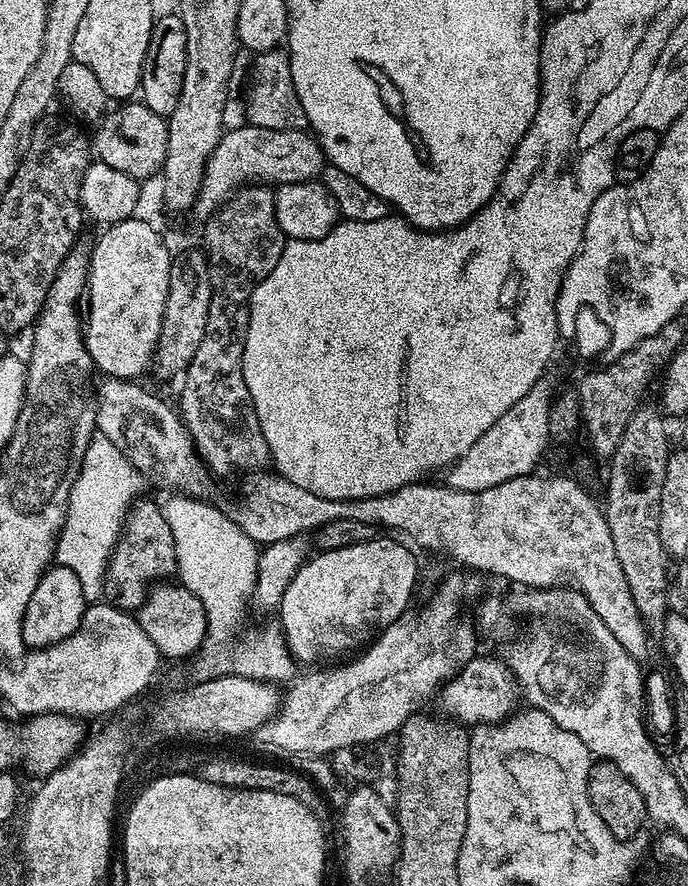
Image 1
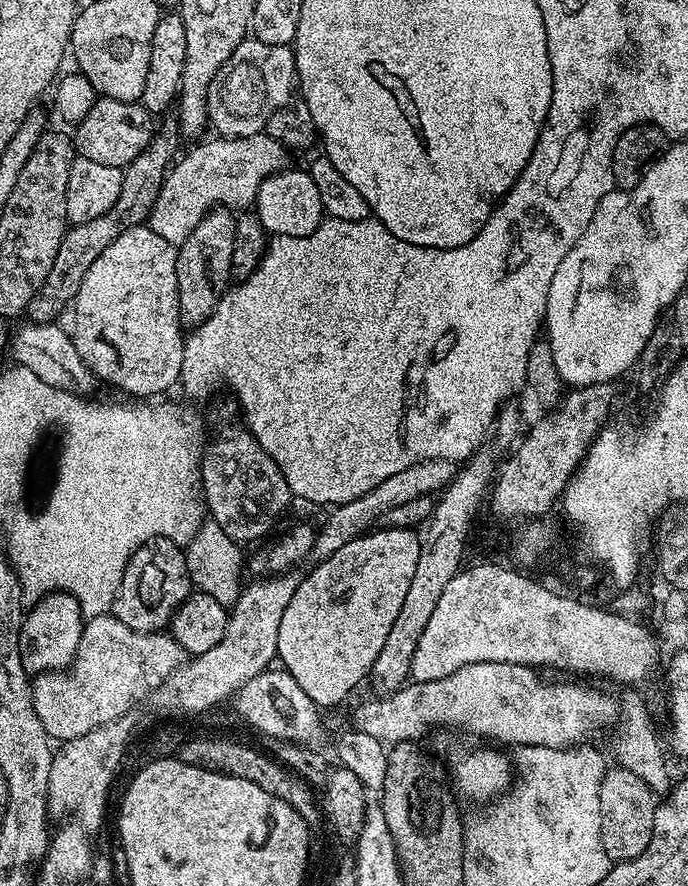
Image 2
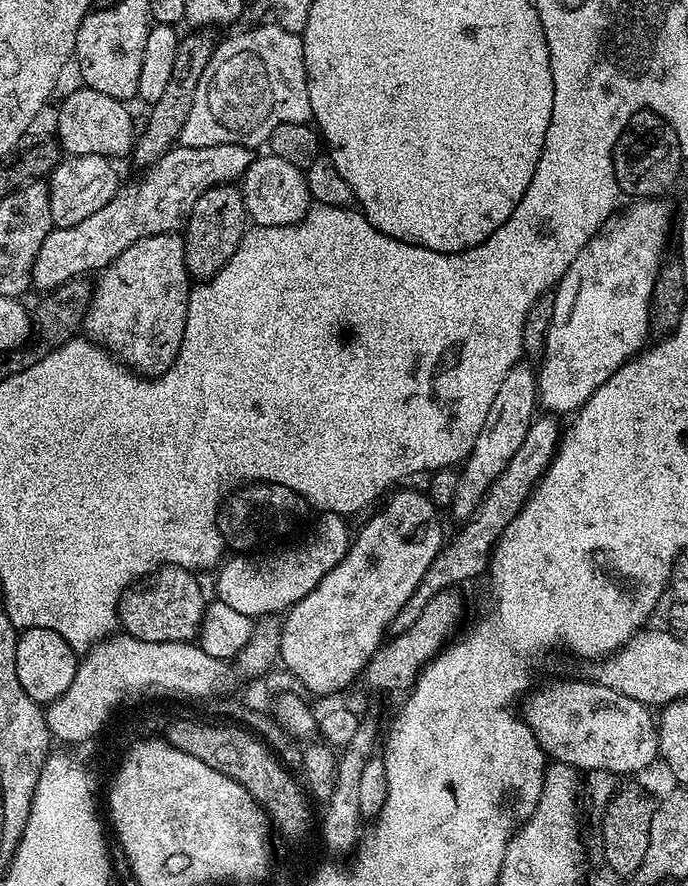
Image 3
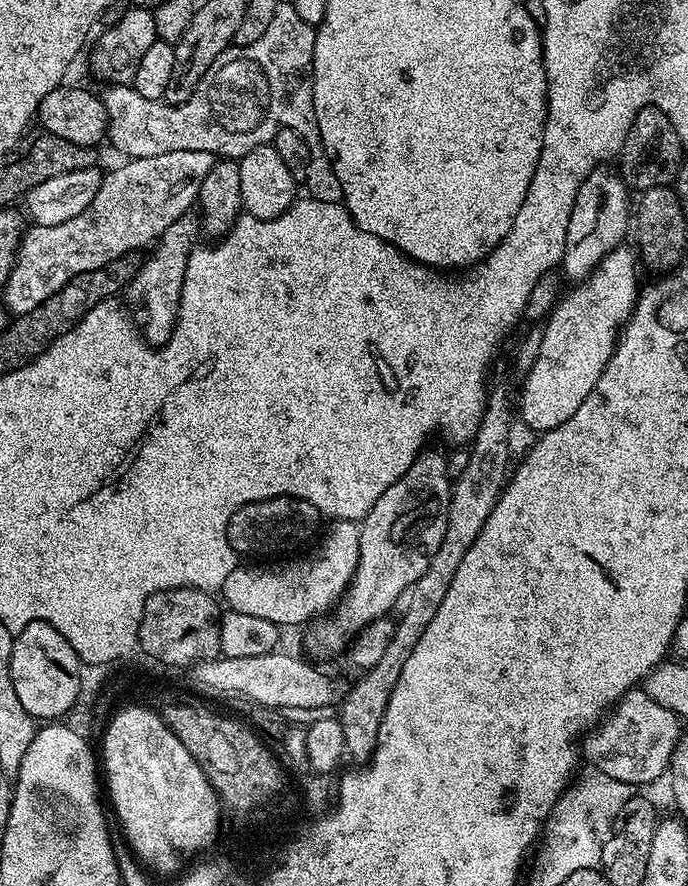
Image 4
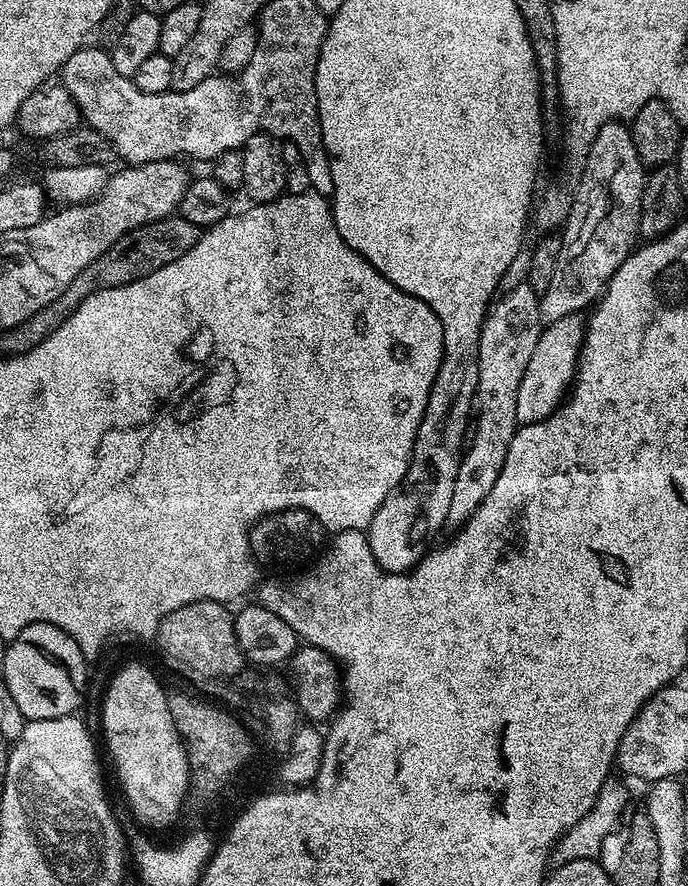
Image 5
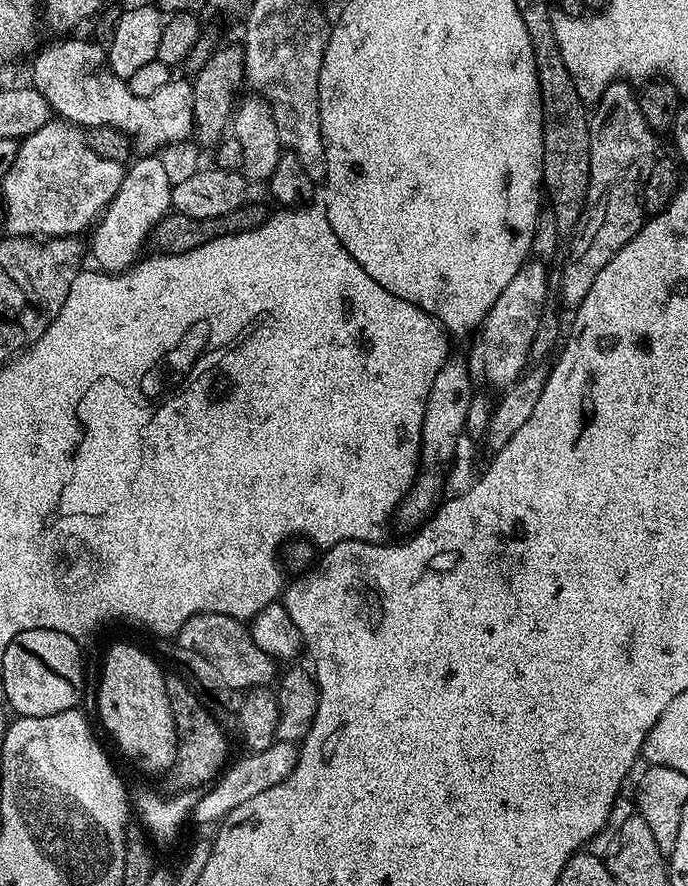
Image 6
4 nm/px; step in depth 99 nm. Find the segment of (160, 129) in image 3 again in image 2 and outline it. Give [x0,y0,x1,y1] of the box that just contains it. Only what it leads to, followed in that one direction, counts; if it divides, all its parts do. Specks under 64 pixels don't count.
[26,129,180,324]

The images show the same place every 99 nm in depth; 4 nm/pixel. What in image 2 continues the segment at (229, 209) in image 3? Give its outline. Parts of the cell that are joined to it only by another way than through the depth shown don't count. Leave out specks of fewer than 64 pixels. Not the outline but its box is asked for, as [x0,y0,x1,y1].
[176,206,237,326]

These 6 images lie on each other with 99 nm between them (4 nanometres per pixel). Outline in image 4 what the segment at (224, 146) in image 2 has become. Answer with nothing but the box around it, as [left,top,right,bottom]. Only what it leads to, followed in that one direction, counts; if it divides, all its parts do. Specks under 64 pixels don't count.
[2,150,214,317]

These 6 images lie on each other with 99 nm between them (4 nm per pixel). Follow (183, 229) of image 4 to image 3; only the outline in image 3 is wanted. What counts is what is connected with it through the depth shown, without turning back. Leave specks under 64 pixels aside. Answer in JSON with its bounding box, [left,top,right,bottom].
[83,232,190,378]

